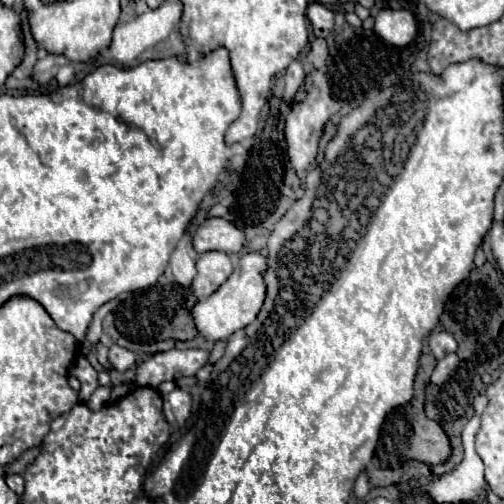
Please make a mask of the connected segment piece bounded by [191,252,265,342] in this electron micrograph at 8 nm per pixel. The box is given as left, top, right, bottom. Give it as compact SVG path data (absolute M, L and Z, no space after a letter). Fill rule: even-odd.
M247 252L241 256L233 274L219 286L219 290L195 302L195 306L191 308L191 316L195 320L195 328L201 332L203 338L207 338L209 342L227 340L237 328L245 328L257 318L265 298L261 270L265 270L265 256L261 256L259 252Z

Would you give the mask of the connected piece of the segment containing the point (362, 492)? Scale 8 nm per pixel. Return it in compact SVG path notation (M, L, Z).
M362 472L354 484L354 493L359 499L364 499L370 491L369 479L365 472Z

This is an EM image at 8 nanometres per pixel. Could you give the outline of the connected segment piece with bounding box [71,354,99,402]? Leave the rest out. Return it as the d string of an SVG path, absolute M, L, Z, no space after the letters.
M79 354L77 360L75 360L75 364L73 364L73 368L71 368L71 376L75 376L81 382L79 396L81 396L83 402L87 402L89 396L93 394L93 390L99 386L99 382L97 382L97 370L89 364L89 360L83 354Z

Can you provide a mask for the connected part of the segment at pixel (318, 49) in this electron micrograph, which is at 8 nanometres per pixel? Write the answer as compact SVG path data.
M313 38L311 52L307 54L307 60L313 64L313 68L323 68L327 64L329 52L327 52L327 44L323 38Z

